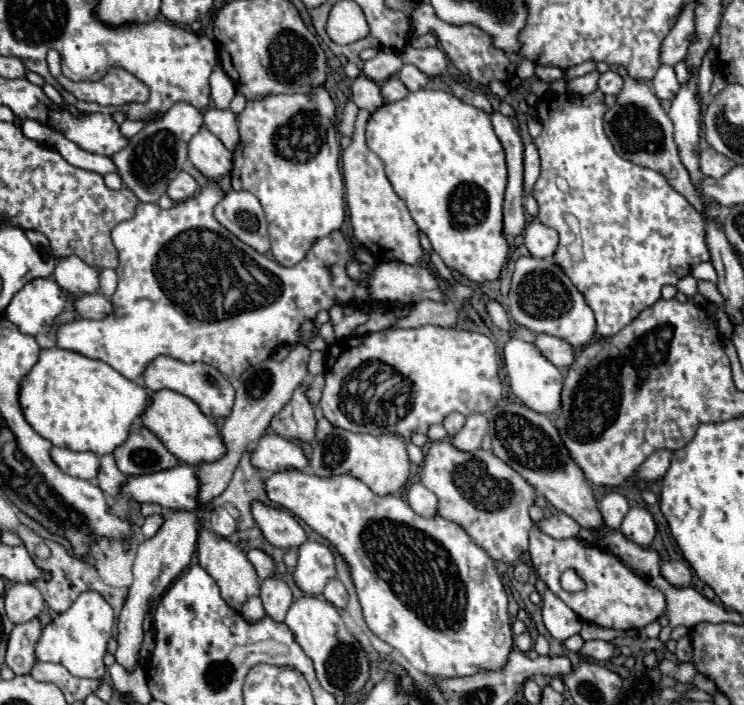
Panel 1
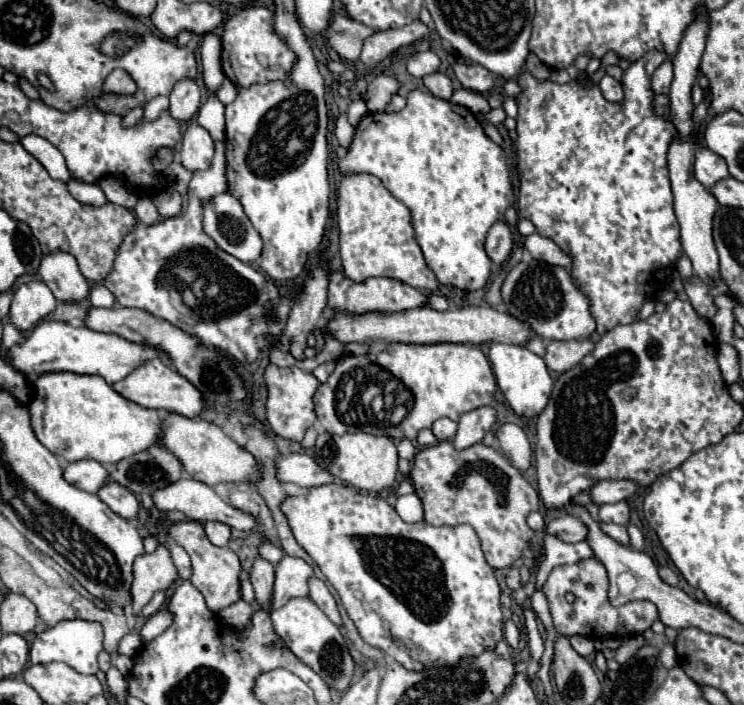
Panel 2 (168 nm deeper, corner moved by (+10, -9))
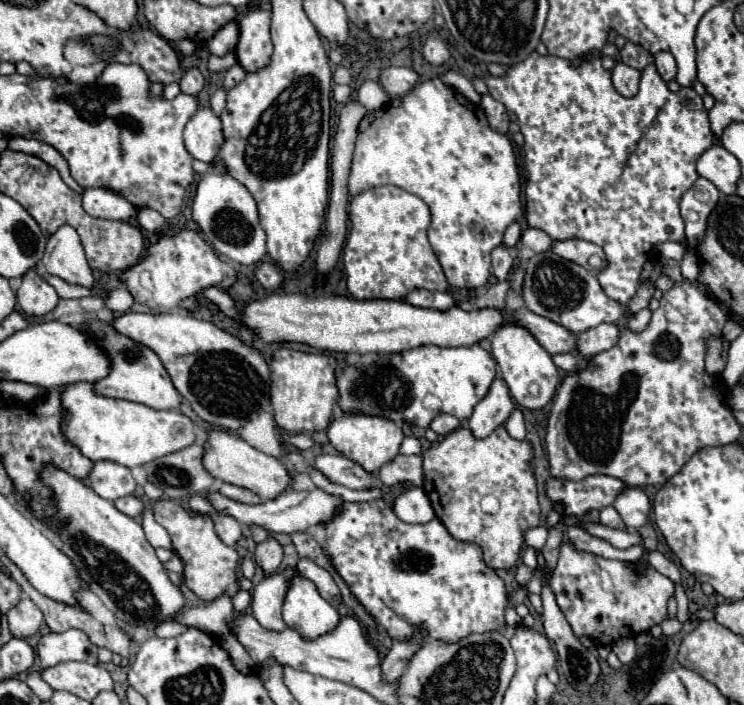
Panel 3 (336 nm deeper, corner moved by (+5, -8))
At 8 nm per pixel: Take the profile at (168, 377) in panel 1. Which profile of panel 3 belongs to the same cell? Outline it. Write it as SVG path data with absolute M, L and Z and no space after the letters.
M91 321L89 329L97 335L99 345L111 357L111 373L105 379L95 383L95 391L99 395L143 403L151 409L179 409L181 407L181 403L183 403L181 393L171 383L169 373L163 367L161 359L149 347L137 345L135 341L127 339L125 335L119 335L109 323L103 323L103 321Z

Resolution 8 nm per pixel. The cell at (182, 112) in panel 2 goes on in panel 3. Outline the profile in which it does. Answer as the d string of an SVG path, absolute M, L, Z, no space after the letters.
M195 67L187 69L187 73L179 81L179 87L181 87L181 93L185 93L185 95L199 95L205 87L205 77Z

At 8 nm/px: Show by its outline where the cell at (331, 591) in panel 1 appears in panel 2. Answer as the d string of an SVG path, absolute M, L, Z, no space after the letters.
M310 578L308 580L308 586L310 586L310 598L326 612L326 616L336 624L336 626L342 626L342 618L340 618L340 612L336 608L336 600L334 596L330 594L330 590L326 588L326 584L318 578Z

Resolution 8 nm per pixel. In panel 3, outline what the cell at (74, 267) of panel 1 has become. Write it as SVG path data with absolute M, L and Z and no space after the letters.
M59 227L47 241L43 255L43 265L47 273L61 277L67 283L93 287L93 273L87 265L83 245L73 227Z

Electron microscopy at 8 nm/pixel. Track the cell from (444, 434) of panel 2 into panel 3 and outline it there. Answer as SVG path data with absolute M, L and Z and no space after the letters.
M439 415L439 417L435 417L433 423L431 423L431 429L433 429L435 433L439 433L441 437L449 435L451 431L455 431L455 429L459 429L459 427L461 427L461 421L459 421L457 417L453 417L453 415Z

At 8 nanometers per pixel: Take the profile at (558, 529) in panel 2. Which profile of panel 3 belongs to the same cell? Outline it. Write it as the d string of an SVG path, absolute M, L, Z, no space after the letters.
M579 523L581 529L585 529L587 533L611 543L613 547L617 549L627 549L635 543L641 543L641 535L637 531L629 533L629 531L621 531L621 529L611 529L611 527L605 527L601 523Z

